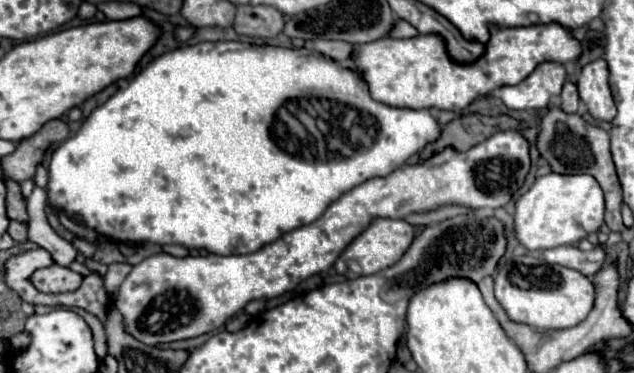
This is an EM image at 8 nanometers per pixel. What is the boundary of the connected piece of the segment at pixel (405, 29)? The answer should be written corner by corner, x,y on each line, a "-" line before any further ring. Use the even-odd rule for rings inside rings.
397,19
397,23
393,25
393,37
397,39
407,39
407,37
415,37
417,29
411,27
409,23
405,23
403,19

